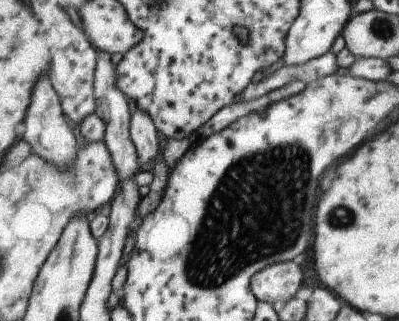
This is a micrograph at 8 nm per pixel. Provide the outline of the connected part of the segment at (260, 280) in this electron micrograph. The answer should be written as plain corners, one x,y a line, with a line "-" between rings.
297,261
279,262
254,275
254,294
260,302
291,301
303,283
303,269

